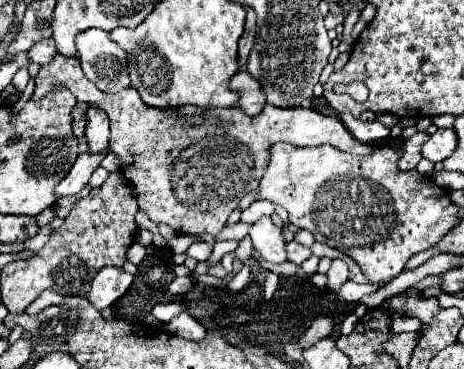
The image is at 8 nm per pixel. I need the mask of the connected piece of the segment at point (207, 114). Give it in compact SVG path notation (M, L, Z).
M57 53L51 63L43 65L35 77L35 93L33 97L45 97L49 93L49 83L63 83L71 93L77 97L77 101L87 101L87 105L93 105L97 109L103 109L111 121L111 145L109 151L117 155L121 161L121 173L127 179L127 183L137 191L137 203L139 209L145 211L145 215L153 223L167 223L171 229L175 229L181 235L195 235L195 233L219 233L235 209L235 205L243 199L245 193L253 191L257 187L257 181L261 179L265 171L265 161L269 147L273 143L285 142L297 147L317 147L323 143L329 143L341 151L357 153L357 155L369 155L371 145L357 141L349 129L337 119L337 117L325 117L313 109L277 109L273 105L265 105L263 111L255 117L245 115L237 107L149 107L141 101L139 93L133 87L127 87L115 95L103 93L97 89L81 71L77 57L65 57Z

